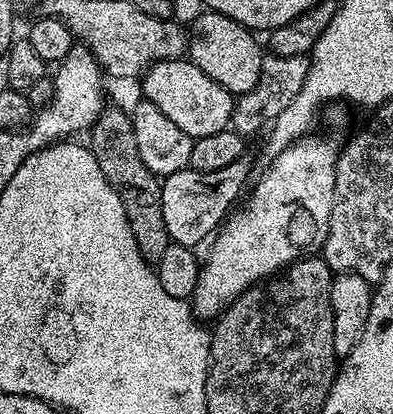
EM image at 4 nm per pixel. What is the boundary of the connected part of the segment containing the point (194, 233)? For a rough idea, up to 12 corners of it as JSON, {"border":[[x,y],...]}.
{"border":[[249,158],[162,179],[173,242],[218,231],[252,177]]}

